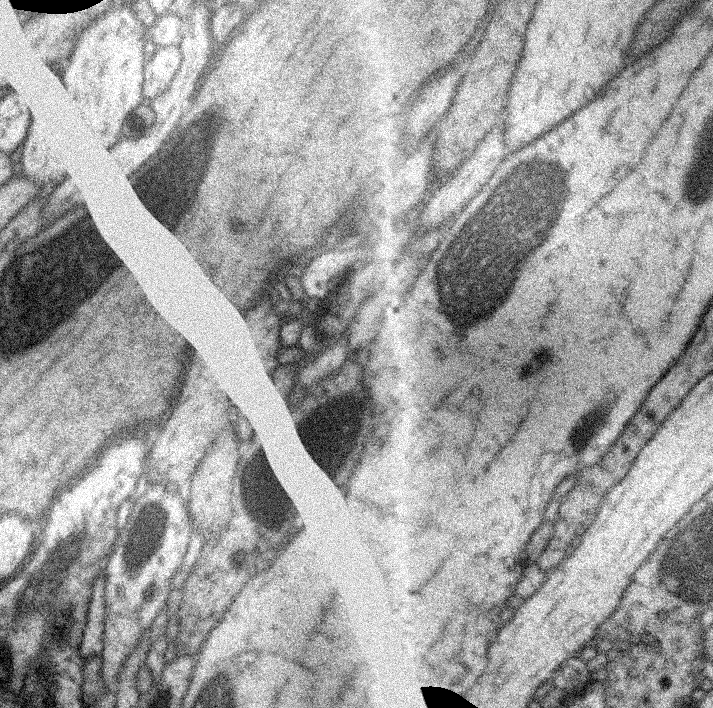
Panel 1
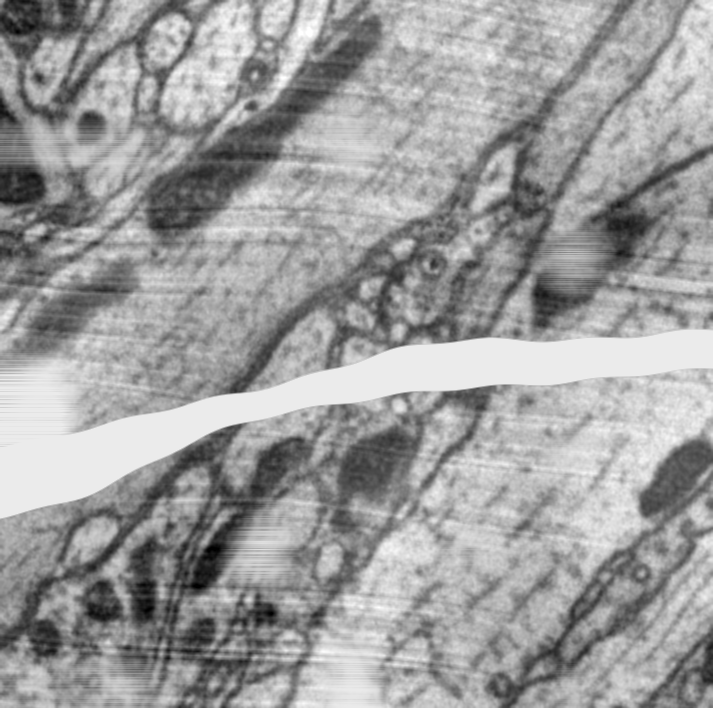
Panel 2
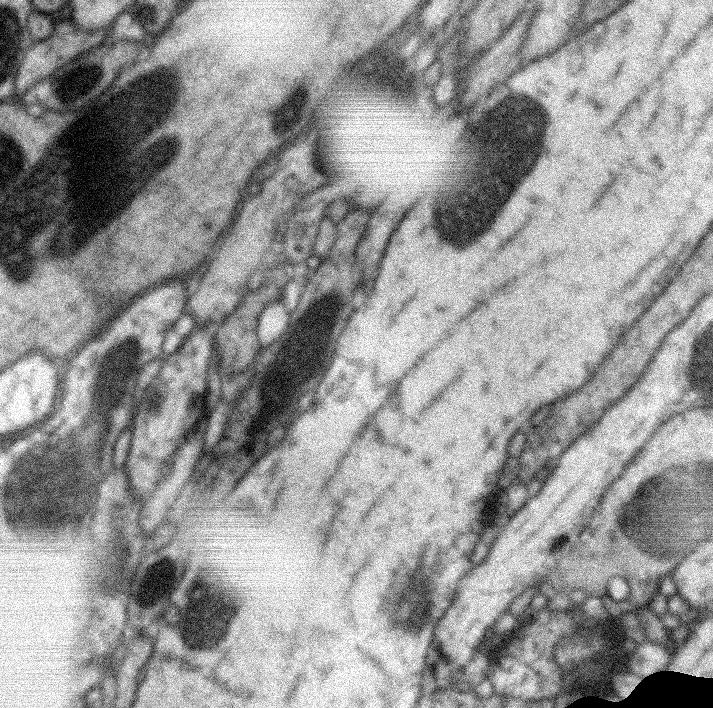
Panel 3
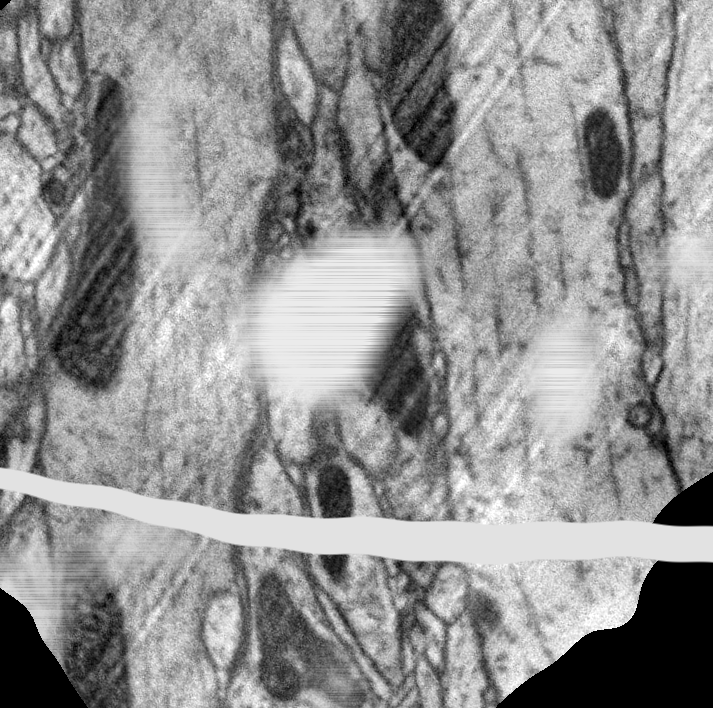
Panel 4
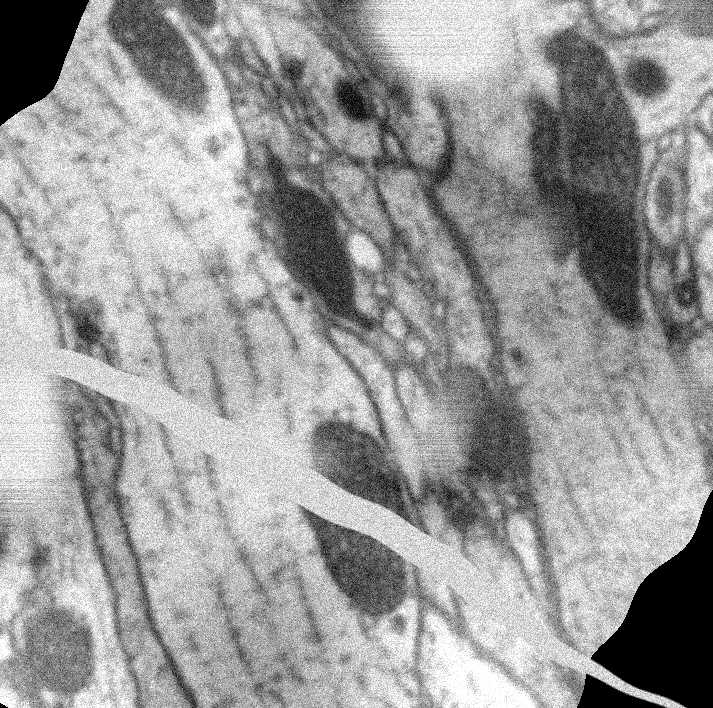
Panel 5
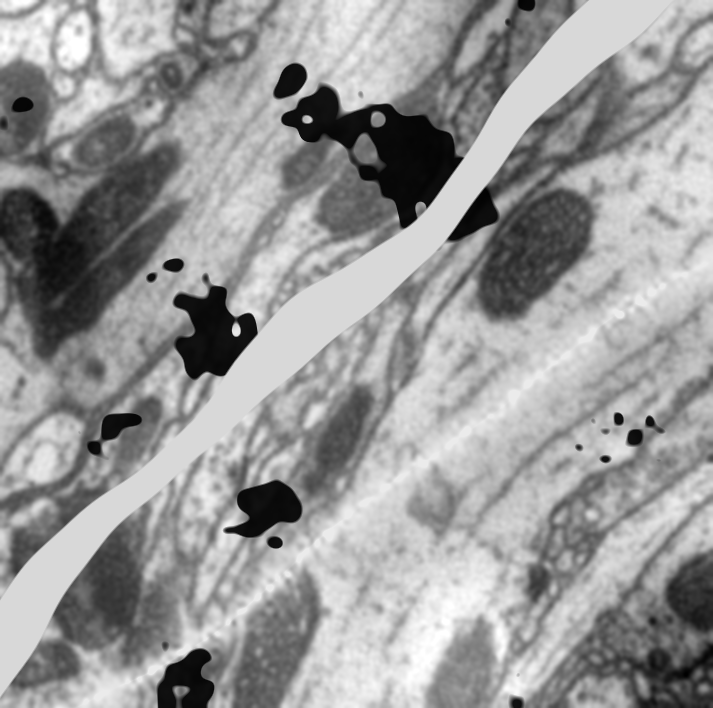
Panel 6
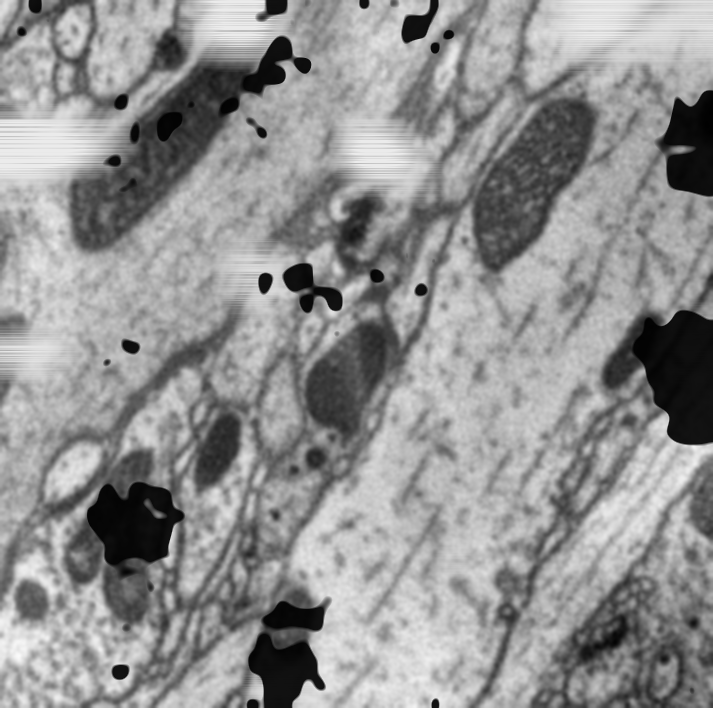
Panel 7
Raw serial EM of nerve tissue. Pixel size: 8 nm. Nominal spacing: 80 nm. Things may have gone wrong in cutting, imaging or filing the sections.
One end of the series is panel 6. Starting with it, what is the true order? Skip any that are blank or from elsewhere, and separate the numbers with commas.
6, 3, 5, 1, 7, 4, 2

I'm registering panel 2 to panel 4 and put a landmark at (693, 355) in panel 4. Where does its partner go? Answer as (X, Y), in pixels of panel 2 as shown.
(582, 692)

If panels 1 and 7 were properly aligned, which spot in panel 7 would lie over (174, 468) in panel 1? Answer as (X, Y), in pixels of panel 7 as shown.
(242, 373)

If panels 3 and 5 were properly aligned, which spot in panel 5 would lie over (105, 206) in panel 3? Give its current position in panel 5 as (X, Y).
(547, 155)

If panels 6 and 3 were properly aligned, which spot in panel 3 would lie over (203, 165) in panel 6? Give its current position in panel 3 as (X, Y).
(187, 110)

